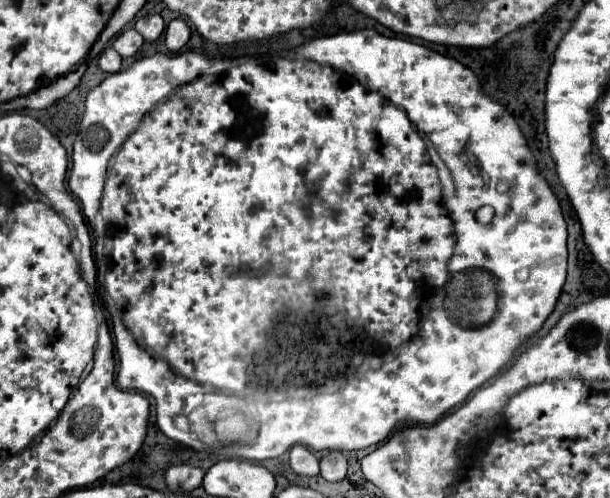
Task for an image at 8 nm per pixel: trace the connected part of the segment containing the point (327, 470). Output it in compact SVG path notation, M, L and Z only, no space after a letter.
M329 452L321 458L321 476L327 482L339 482L347 476L347 458L341 452Z

